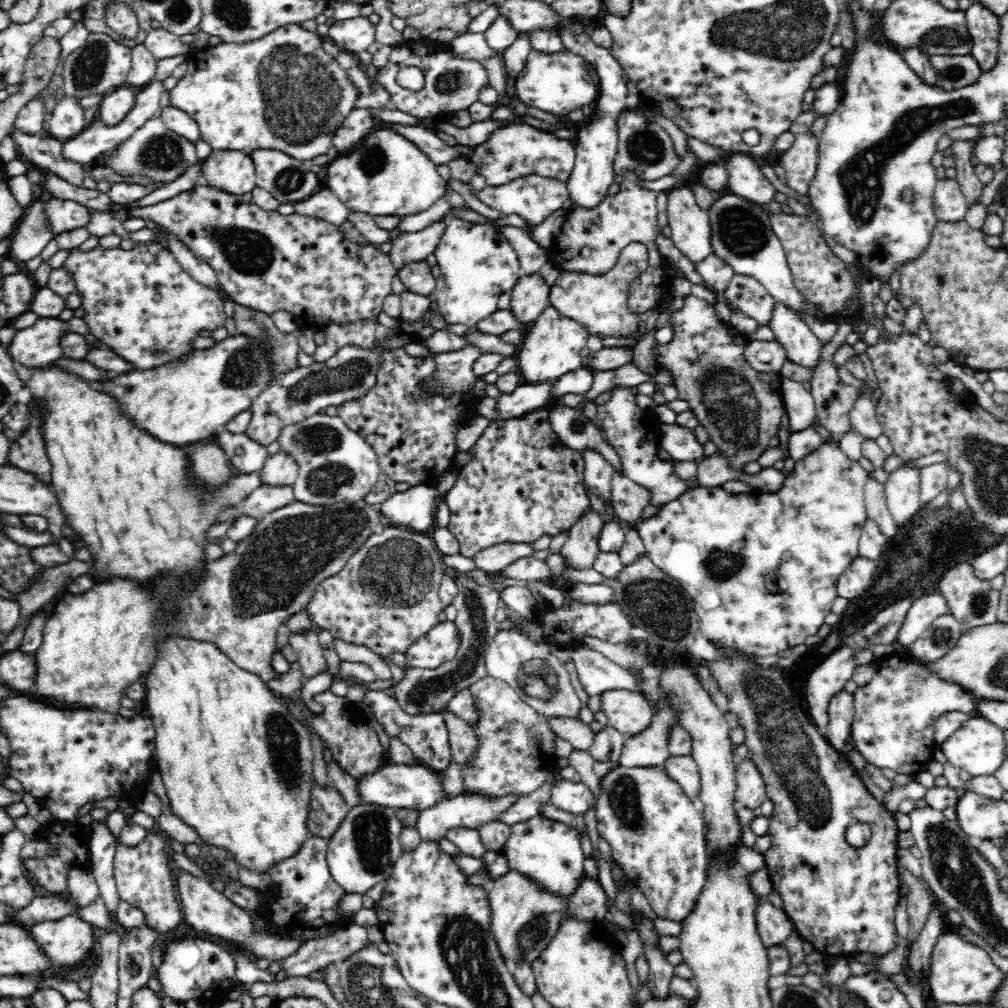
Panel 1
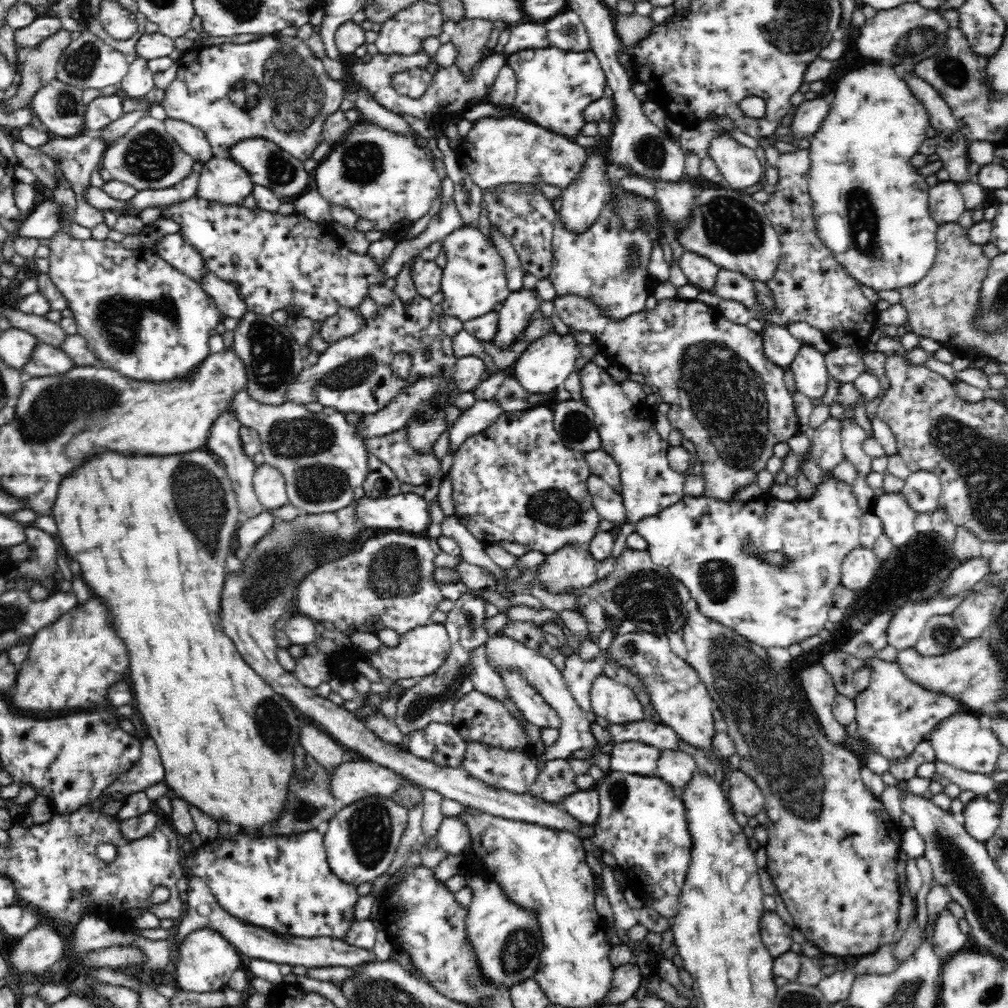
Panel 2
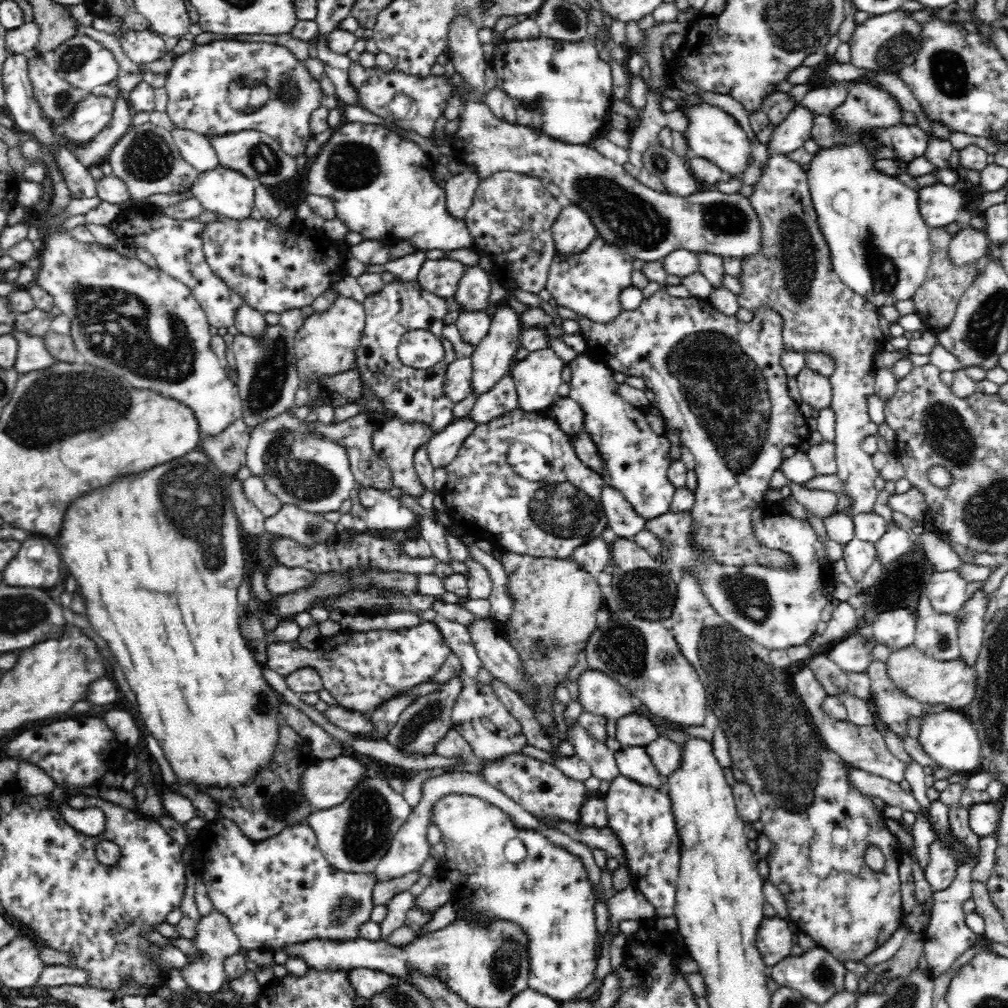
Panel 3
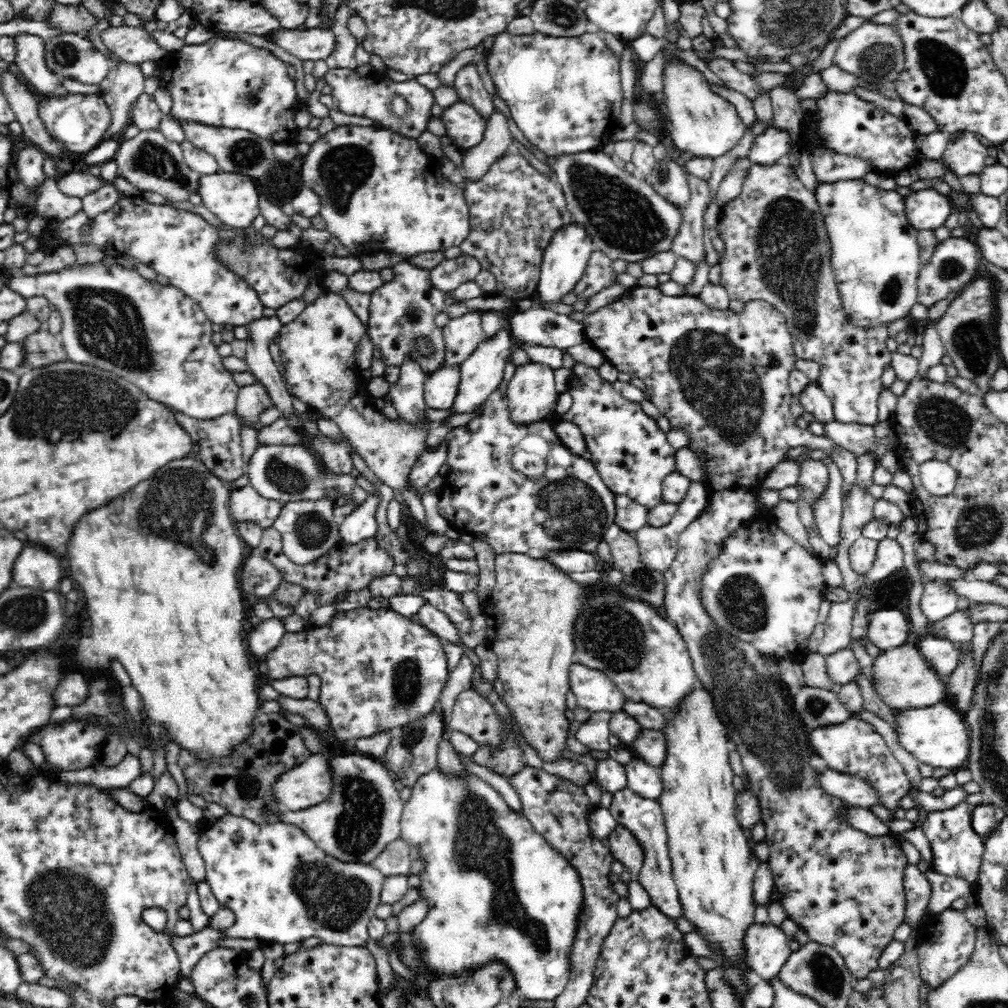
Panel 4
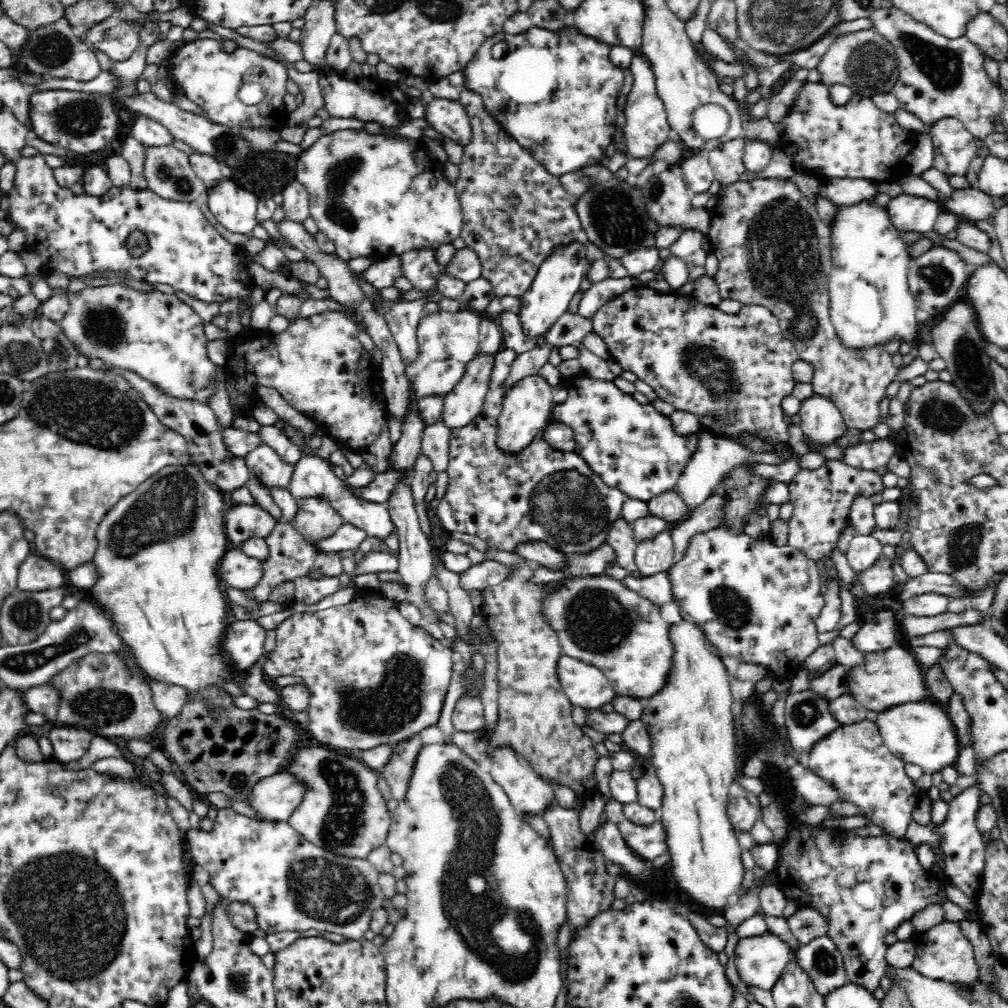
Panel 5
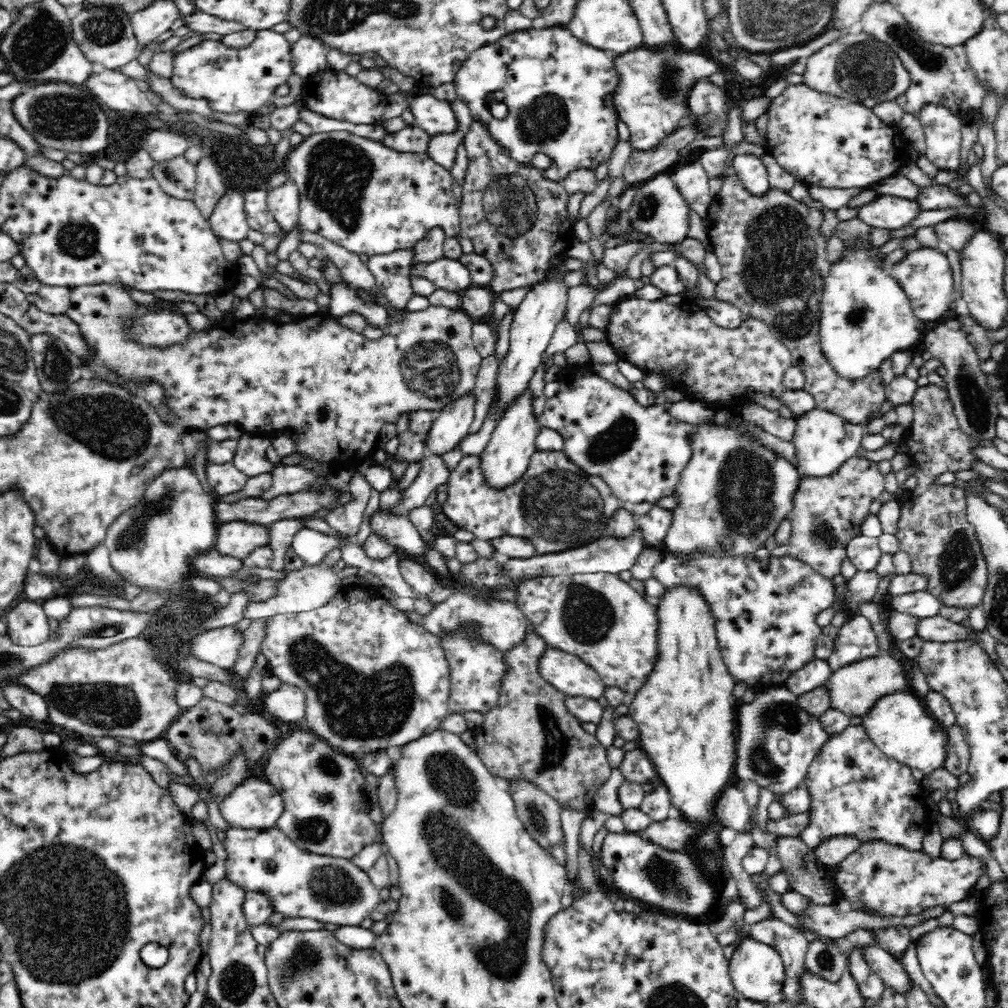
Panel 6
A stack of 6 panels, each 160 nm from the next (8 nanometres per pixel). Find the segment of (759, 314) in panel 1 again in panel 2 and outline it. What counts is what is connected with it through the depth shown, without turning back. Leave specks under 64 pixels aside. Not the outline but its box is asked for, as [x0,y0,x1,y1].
[712,267,803,369]

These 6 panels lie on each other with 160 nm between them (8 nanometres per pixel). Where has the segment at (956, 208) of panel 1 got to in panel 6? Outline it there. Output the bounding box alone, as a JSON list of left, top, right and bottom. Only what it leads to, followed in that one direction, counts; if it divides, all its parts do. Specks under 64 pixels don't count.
[855,195,918,229]

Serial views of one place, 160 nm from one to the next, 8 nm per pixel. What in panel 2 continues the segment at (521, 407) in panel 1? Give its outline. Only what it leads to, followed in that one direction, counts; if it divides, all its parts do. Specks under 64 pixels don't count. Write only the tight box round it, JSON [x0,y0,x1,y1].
[448,400,501,454]

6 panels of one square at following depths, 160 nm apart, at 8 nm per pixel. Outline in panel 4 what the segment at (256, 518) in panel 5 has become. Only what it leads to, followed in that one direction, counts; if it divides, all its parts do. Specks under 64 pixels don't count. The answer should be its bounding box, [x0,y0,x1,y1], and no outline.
[229,484,282,532]

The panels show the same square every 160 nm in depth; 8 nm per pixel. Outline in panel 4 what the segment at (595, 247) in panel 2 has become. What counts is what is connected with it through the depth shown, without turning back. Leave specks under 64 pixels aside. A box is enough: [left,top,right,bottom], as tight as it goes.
[572,251,618,303]

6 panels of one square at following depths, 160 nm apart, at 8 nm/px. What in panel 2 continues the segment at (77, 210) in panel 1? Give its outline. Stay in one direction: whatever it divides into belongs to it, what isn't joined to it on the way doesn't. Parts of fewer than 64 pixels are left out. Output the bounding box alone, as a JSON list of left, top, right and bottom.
[14,199,59,238]

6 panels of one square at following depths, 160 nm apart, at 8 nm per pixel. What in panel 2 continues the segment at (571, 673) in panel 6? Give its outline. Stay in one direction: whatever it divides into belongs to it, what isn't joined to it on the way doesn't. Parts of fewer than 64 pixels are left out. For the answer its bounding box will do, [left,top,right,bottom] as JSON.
[589,673,645,724]

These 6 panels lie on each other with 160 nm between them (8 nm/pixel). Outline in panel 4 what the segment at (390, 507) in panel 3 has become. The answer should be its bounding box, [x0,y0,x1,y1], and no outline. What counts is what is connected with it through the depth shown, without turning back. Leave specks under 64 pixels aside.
[339,492,380,546]

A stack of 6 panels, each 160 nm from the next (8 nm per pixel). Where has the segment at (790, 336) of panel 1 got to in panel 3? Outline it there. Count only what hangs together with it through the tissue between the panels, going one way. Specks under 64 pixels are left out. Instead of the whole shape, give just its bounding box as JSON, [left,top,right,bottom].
[796,368,831,410]

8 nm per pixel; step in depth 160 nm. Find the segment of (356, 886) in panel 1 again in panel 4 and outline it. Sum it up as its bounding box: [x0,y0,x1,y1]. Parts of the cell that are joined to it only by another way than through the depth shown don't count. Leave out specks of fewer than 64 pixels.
[276,756,404,863]

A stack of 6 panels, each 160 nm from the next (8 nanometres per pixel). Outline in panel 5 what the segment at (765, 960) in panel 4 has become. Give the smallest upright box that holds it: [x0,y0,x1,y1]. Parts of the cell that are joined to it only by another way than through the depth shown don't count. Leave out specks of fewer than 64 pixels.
[734,932,791,991]

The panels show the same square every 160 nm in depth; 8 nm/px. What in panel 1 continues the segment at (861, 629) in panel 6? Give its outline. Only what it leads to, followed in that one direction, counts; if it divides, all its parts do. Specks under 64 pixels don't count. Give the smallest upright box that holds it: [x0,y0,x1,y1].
[896,592,948,648]

